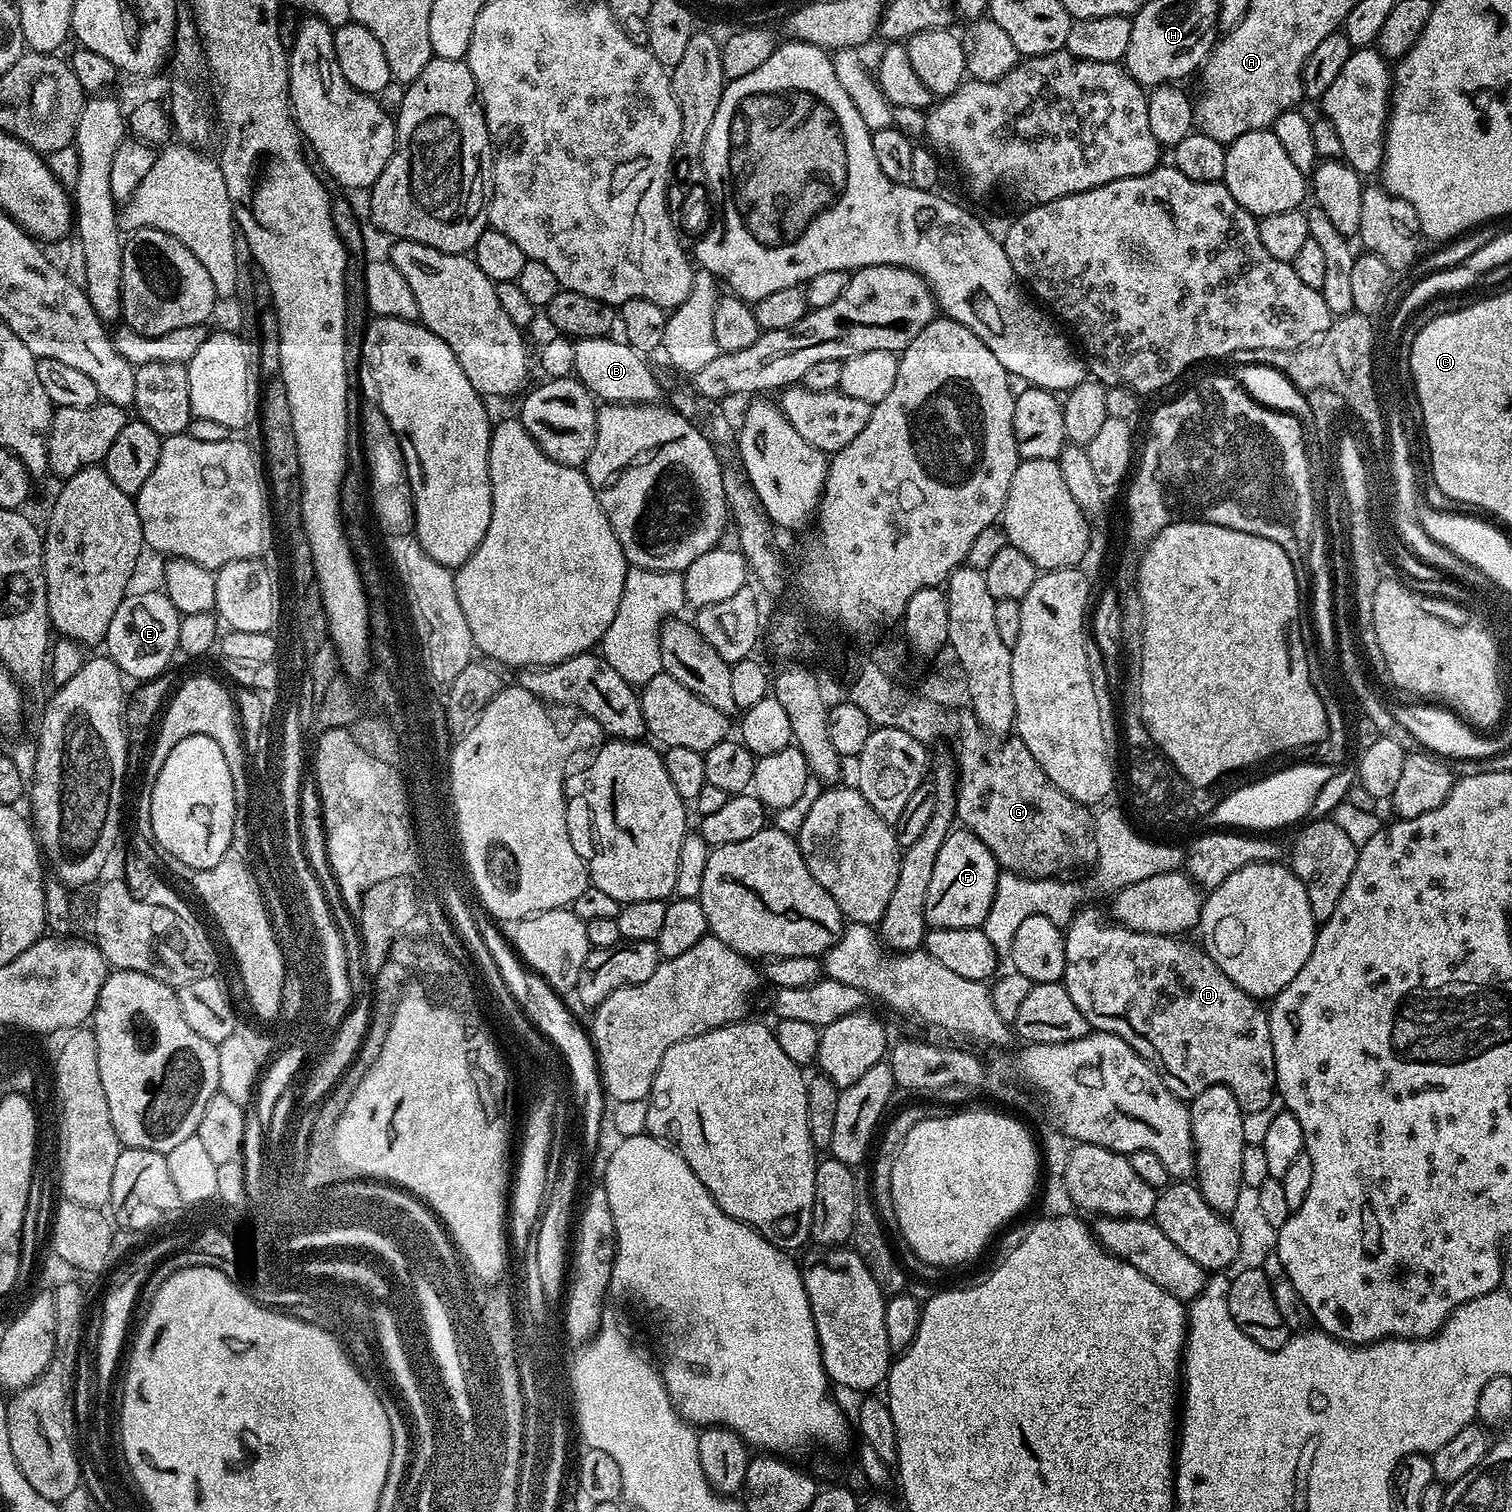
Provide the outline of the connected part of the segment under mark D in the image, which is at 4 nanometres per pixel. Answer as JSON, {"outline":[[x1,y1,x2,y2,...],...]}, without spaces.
{"outline":[[1081,911,1072,917,1066,928,1064,937,1064,953,1066,954,1066,966,1064,967,1063,986,1074,998,1074,1006,1082,1010,1082,1018,1086,1018,1089,1029,1098,1032,1109,1032,1122,1042,1135,1050,1146,1063,1162,1078,1166,1085,1175,1096,1181,1100,1190,1102,1195,1096,1201,1095,1202,1090,1206,1090,1215,1084,1226,1086,1238,1098,1238,1106,1243,1112,1252,1112,1262,1110,1270,1104,1273,1097,1277,1095,1276,1091,1276,1067,1274,1066,1274,1046,1270,1042,1270,1026,1268,1025,1267,1011,1259,1008,1257,1001,1248,996,1234,983,1227,974,1219,968,1218,965,1208,956,1203,947,1187,944,1187,939,1177,938,1176,936,1161,936,1155,932,1135,932,1123,926,1117,926,1115,923,1103,924,1096,916]]}

